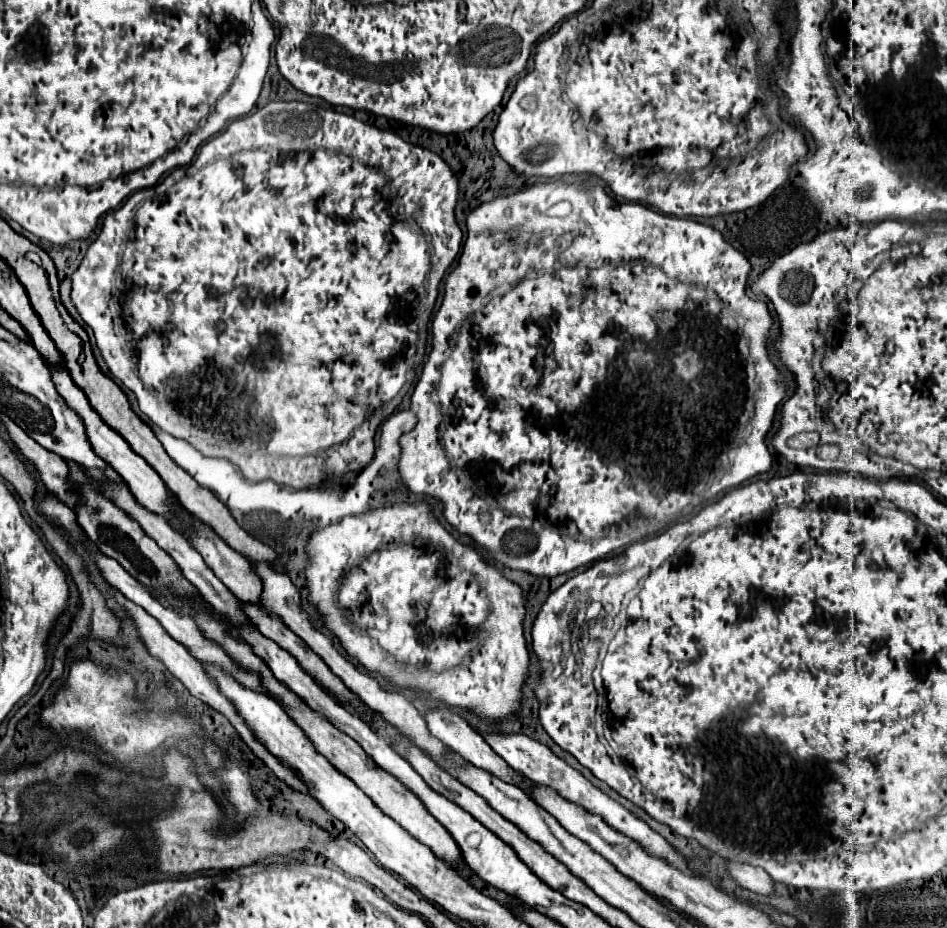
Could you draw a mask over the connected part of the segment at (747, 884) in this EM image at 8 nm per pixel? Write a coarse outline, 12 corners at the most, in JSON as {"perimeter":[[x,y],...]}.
{"perimeter":[[727,862],[739,886],[763,896],[775,882],[763,868]]}

